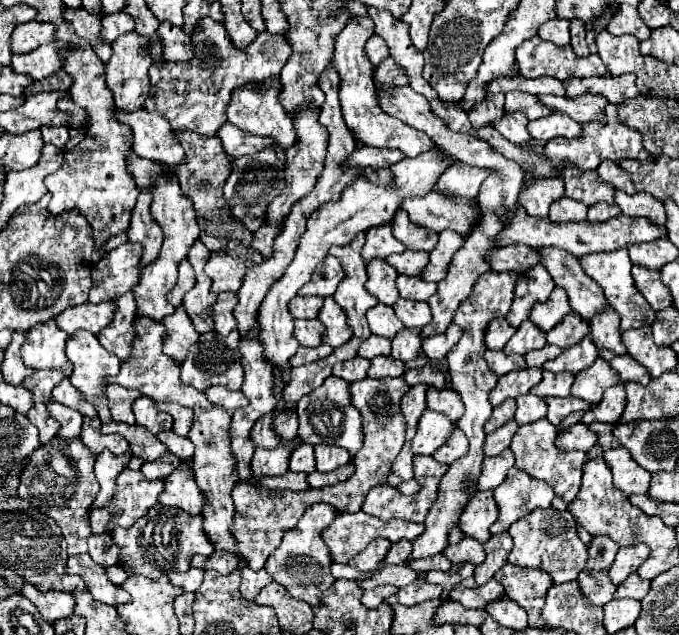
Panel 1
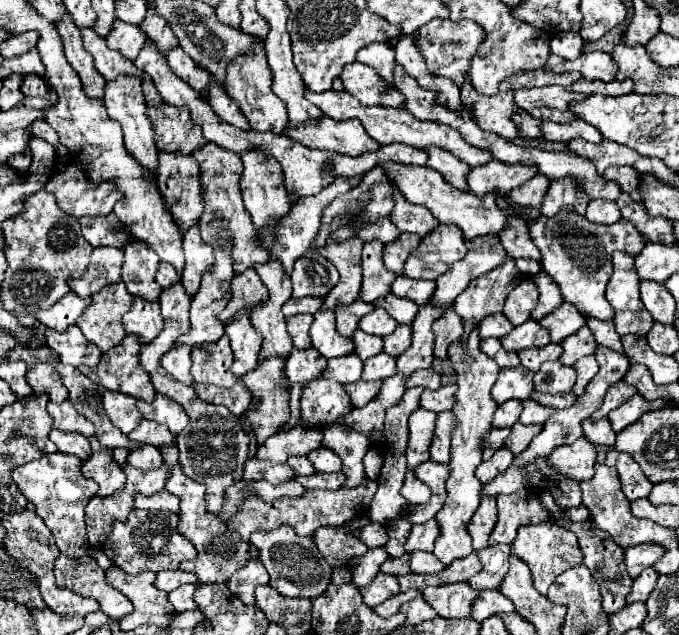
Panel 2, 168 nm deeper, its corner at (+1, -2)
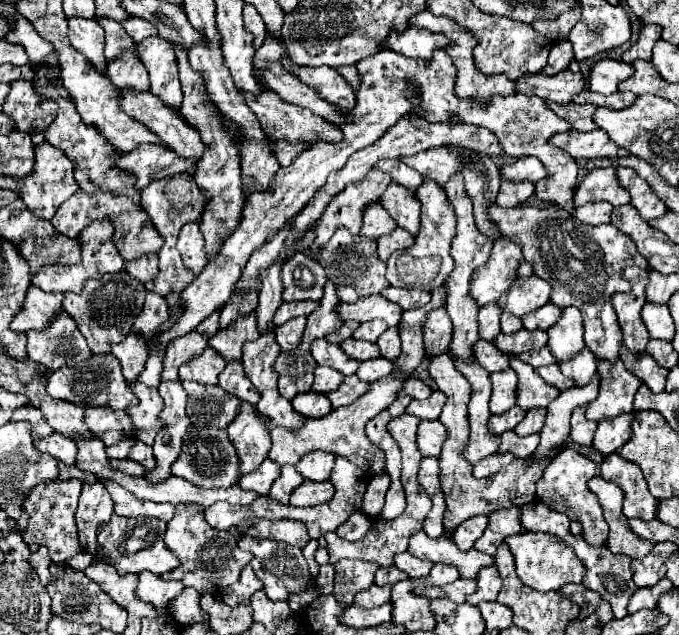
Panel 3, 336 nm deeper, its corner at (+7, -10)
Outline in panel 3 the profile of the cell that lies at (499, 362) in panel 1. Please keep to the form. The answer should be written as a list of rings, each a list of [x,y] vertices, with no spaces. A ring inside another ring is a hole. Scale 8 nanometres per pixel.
[[[479,339],[473,347],[473,353],[475,353],[475,359],[481,367],[485,367],[489,373],[495,373],[495,371],[505,371],[509,369],[509,355],[497,351],[497,347],[491,343],[491,341],[483,341]]]

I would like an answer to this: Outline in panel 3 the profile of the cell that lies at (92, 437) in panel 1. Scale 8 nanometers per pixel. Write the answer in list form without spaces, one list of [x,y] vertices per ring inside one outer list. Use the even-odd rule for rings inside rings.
[[[101,481],[83,483],[83,491],[79,497],[79,507],[77,507],[77,515],[75,515],[83,553],[95,555],[97,527],[101,523],[107,523],[107,519],[111,515],[113,515],[113,501],[109,499],[105,485]]]

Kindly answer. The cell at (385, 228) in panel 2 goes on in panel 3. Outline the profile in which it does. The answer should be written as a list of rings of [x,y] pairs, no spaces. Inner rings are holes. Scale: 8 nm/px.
[[[373,203],[373,207],[367,207],[363,227],[359,231],[361,237],[379,239],[383,235],[391,235],[397,229],[397,223],[387,215],[387,211],[381,207],[381,203]]]

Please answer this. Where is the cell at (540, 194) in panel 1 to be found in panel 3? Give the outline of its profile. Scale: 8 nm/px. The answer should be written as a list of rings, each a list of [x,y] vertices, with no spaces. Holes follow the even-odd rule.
[[[501,181],[501,189],[497,195],[499,207],[519,207],[535,193],[535,185],[529,183],[509,183]]]

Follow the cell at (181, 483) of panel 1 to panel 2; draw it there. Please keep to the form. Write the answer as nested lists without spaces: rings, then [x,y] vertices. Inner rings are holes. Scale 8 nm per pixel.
[[[159,491],[155,495],[135,495],[137,509],[157,509],[157,511],[173,511],[179,513],[179,499],[169,491]]]

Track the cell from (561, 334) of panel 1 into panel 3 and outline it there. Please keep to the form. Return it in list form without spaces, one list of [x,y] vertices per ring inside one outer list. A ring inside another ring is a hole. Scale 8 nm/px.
[[[547,303],[545,307],[541,307],[541,311],[533,311],[533,315],[525,315],[525,319],[521,321],[523,321],[523,327],[529,331],[537,331],[537,329],[547,331],[561,319],[561,313],[563,313],[561,307]]]

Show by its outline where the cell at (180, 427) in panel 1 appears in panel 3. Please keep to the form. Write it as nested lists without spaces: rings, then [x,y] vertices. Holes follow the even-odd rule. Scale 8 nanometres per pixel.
[[[141,383],[133,385],[133,393],[139,399],[139,405],[127,407],[127,413],[133,419],[135,425],[135,439],[141,439],[147,445],[153,445],[155,435],[165,429],[165,423],[161,421],[161,411],[163,411],[163,399],[157,393],[157,389],[145,387]]]

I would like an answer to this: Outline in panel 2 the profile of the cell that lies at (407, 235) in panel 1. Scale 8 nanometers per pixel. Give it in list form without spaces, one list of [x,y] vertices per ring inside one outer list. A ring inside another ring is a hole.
[[[395,191],[395,207],[391,211],[391,221],[397,225],[401,233],[417,233],[419,237],[425,237],[429,231],[435,229],[435,217],[427,207],[423,205],[413,205],[403,199],[399,191]]]

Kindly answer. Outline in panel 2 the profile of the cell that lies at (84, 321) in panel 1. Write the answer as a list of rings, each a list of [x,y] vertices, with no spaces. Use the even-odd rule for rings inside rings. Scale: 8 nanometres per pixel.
[[[69,291],[63,299],[59,299],[59,303],[55,303],[55,307],[49,307],[45,311],[39,311],[37,321],[49,329],[55,331],[65,331],[67,327],[75,325],[75,321],[79,319],[79,315],[83,315],[83,311],[89,307],[89,299],[81,299],[79,295],[75,295],[73,291]]]

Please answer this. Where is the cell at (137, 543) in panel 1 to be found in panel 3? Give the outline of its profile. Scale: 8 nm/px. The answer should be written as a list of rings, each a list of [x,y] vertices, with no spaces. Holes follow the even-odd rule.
[[[113,513],[111,519],[99,527],[97,559],[101,559],[103,563],[111,563],[123,575],[141,573],[145,569],[155,575],[163,575],[167,571],[179,567],[179,557],[163,541],[165,529],[167,529],[167,523],[161,519],[151,519],[151,517],[125,519],[125,517],[119,517]]]

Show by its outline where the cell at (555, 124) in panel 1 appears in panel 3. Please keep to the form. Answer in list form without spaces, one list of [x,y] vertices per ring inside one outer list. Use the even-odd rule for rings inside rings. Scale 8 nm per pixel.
[[[595,129],[595,131],[589,131],[589,133],[577,133],[577,131],[557,133],[549,139],[549,143],[563,149],[563,151],[567,151],[575,159],[577,157],[617,159],[617,157],[629,155],[625,149],[611,143],[611,139],[601,129]]]

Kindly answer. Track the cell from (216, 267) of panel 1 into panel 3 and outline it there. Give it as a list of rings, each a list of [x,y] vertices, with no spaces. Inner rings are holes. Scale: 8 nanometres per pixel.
[[[251,311],[249,315],[239,315],[227,329],[217,331],[209,339],[209,347],[217,349],[227,361],[231,361],[231,359],[239,359],[243,343],[257,339],[257,335],[259,335],[257,315],[255,311]]]

